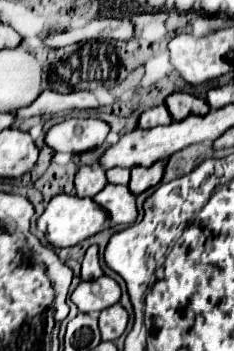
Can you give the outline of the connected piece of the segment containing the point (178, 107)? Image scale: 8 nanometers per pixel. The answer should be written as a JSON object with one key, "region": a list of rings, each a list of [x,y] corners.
{"region":[[[176,91],[176,93],[168,95],[166,97],[166,107],[168,107],[174,121],[182,121],[184,117],[188,117],[192,113],[194,115],[206,115],[208,109],[210,109],[204,99],[182,93],[182,91]]]}

